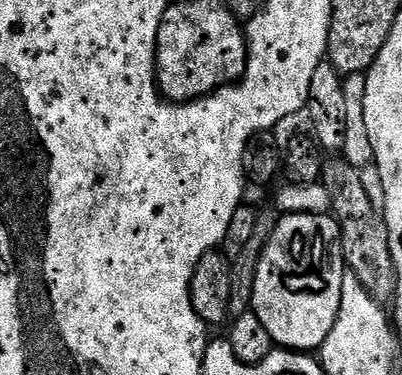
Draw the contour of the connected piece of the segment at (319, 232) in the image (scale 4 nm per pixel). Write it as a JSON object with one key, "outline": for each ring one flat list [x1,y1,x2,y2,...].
{"outline":[[283,214,258,262,252,310,256,317,260,317,264,329,268,329,279,348,303,353,317,352,338,320,340,293,347,273,346,259,342,255,342,231,333,214]]}

